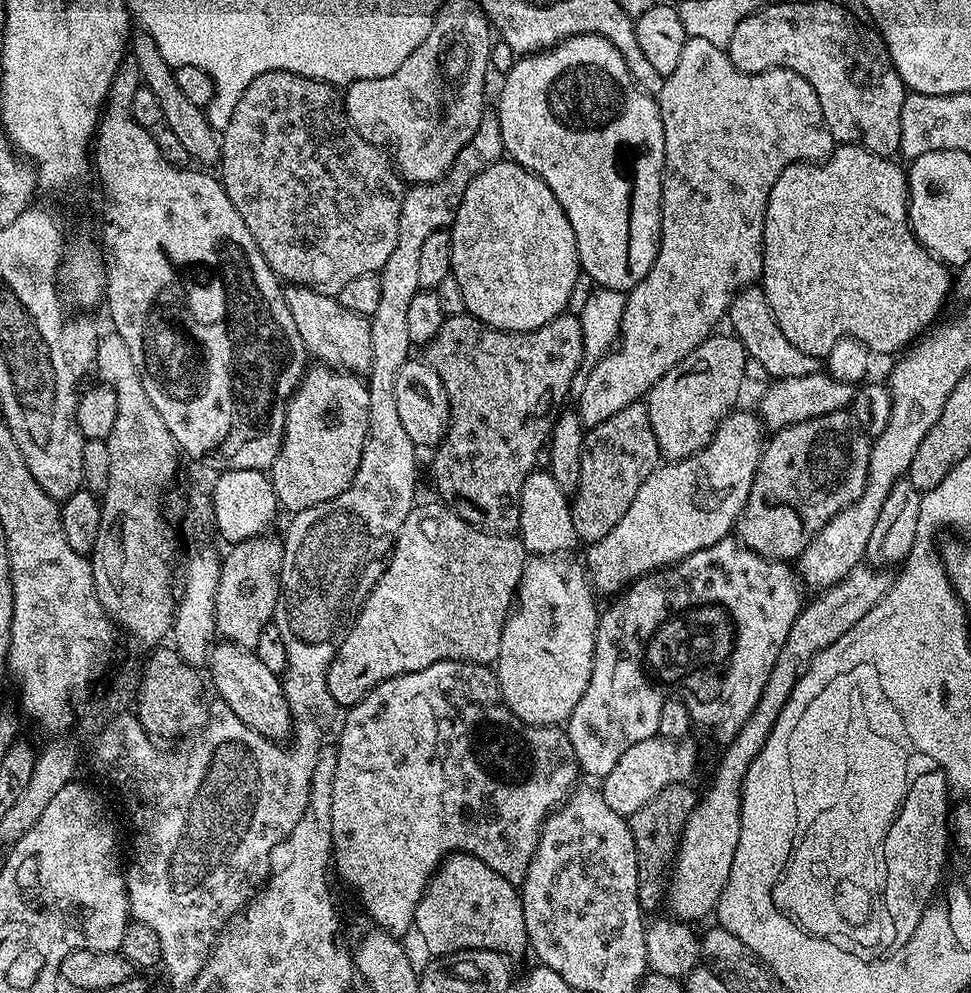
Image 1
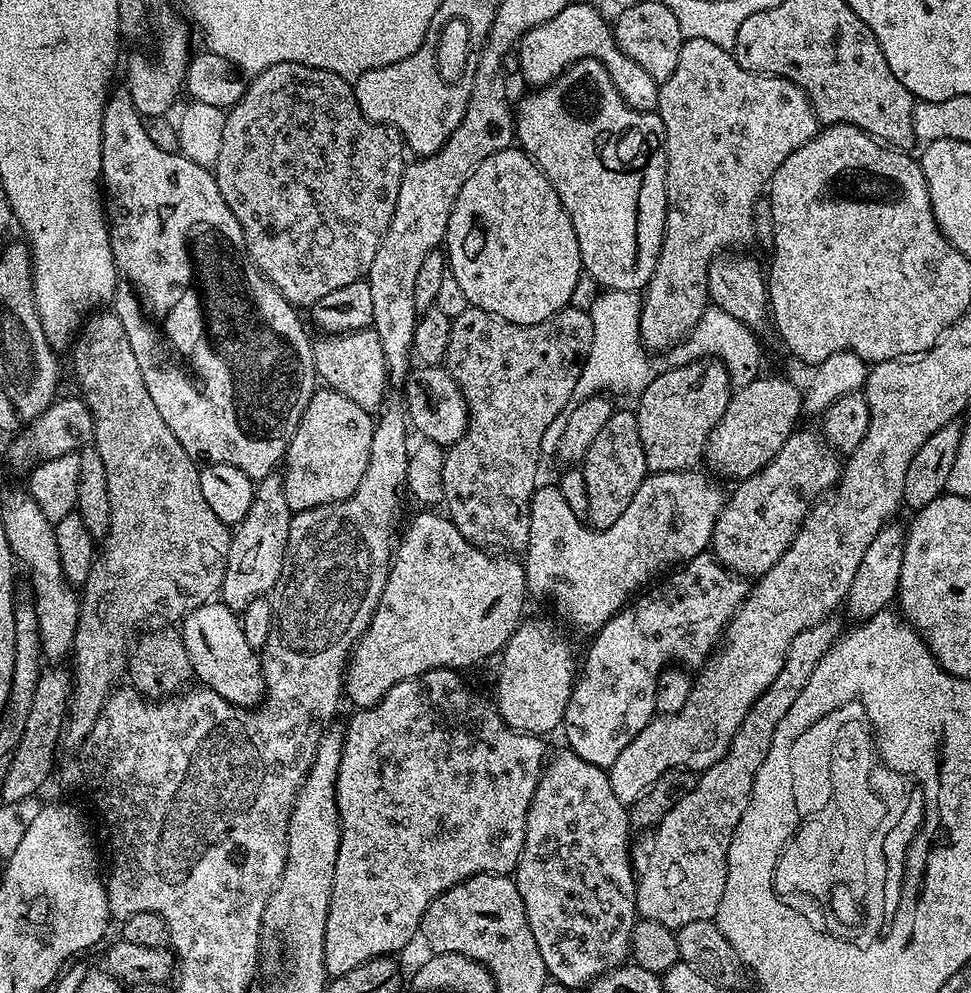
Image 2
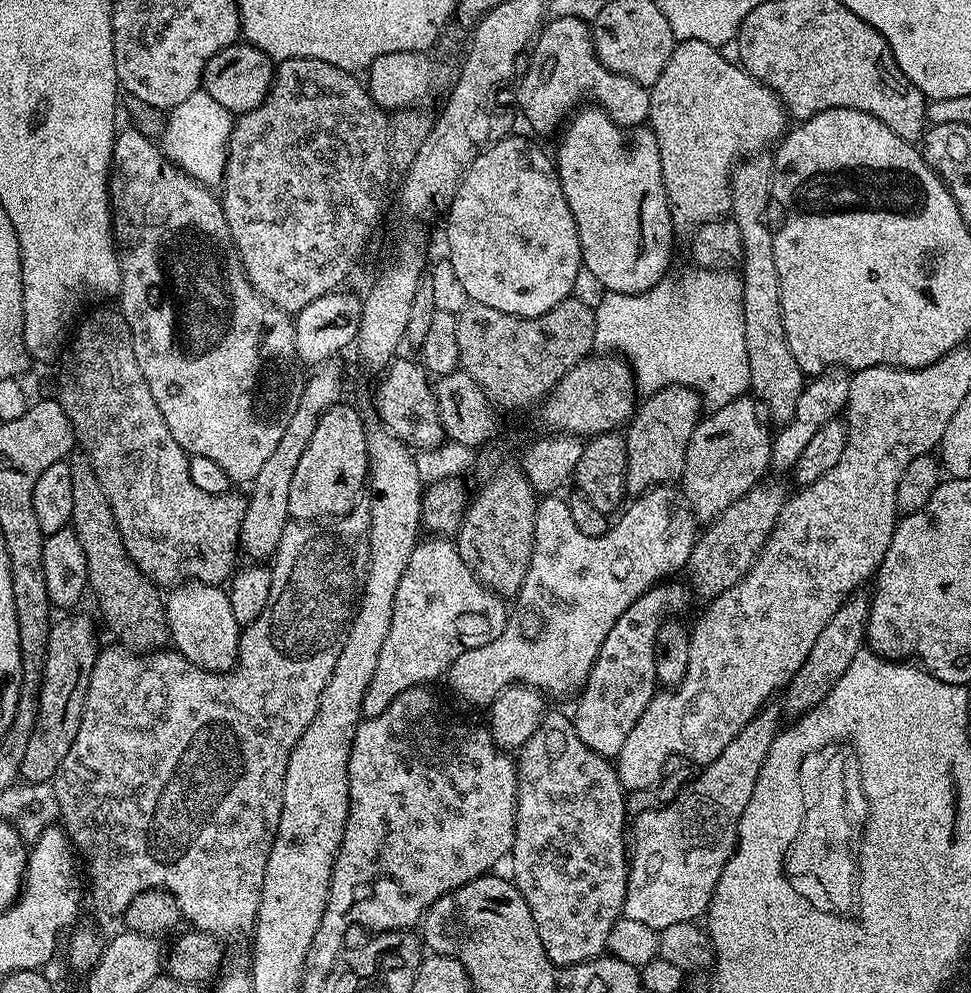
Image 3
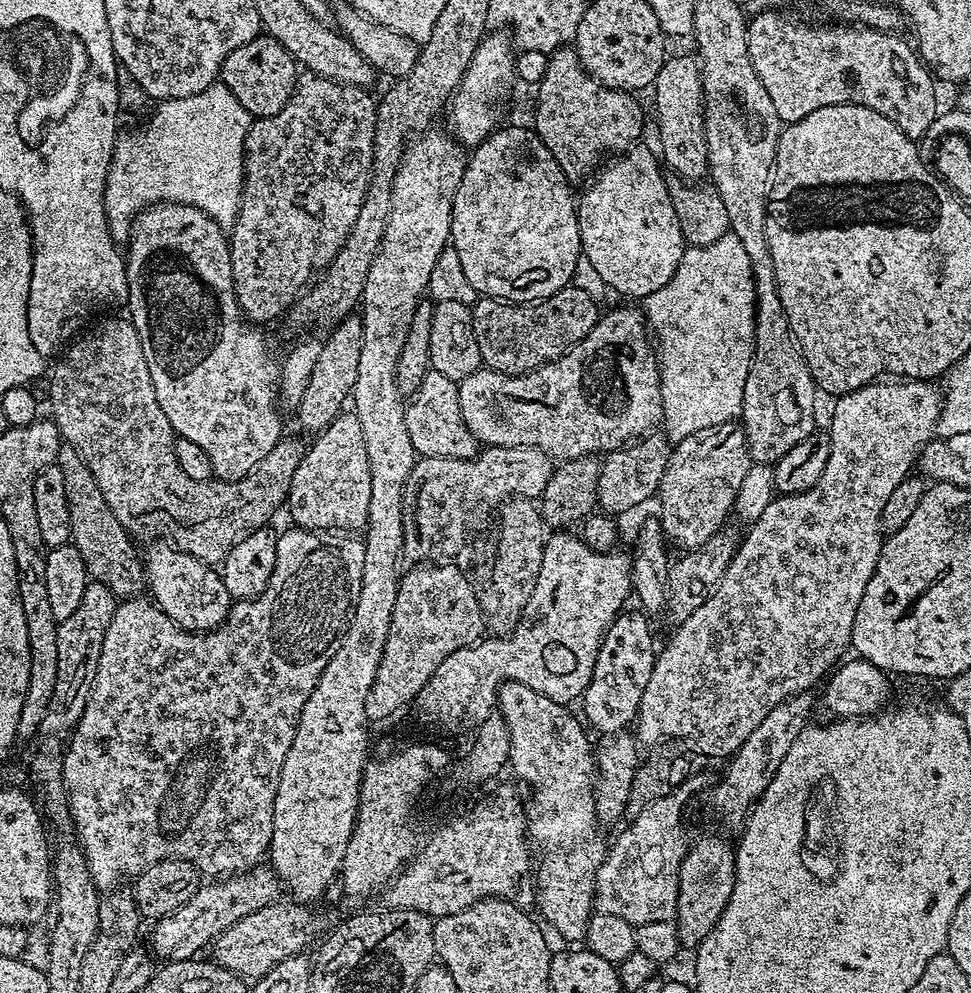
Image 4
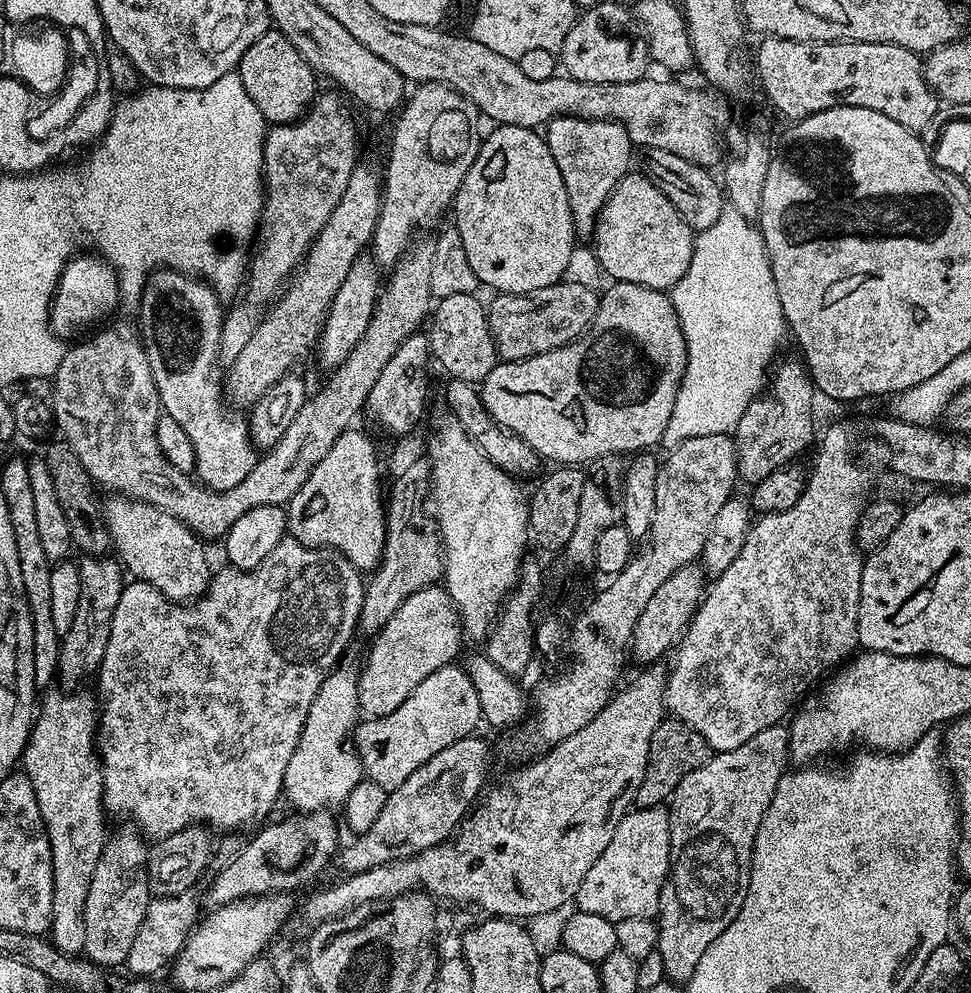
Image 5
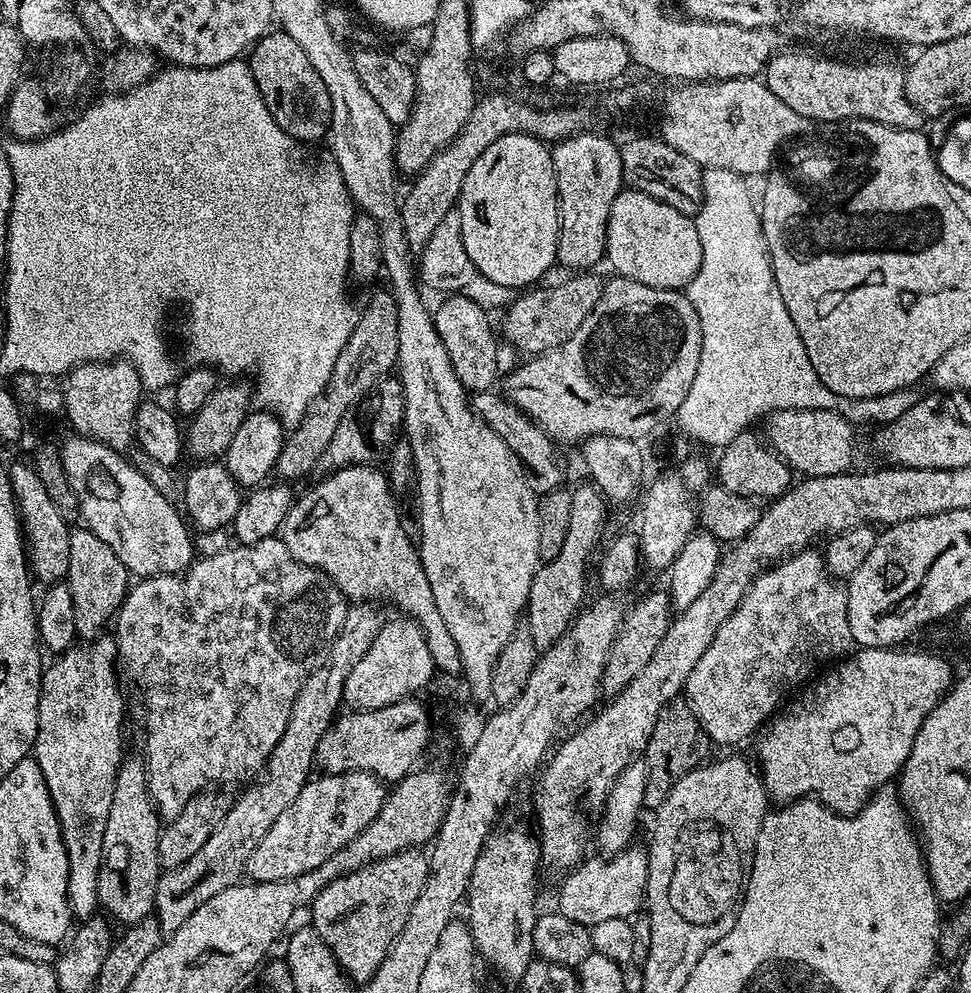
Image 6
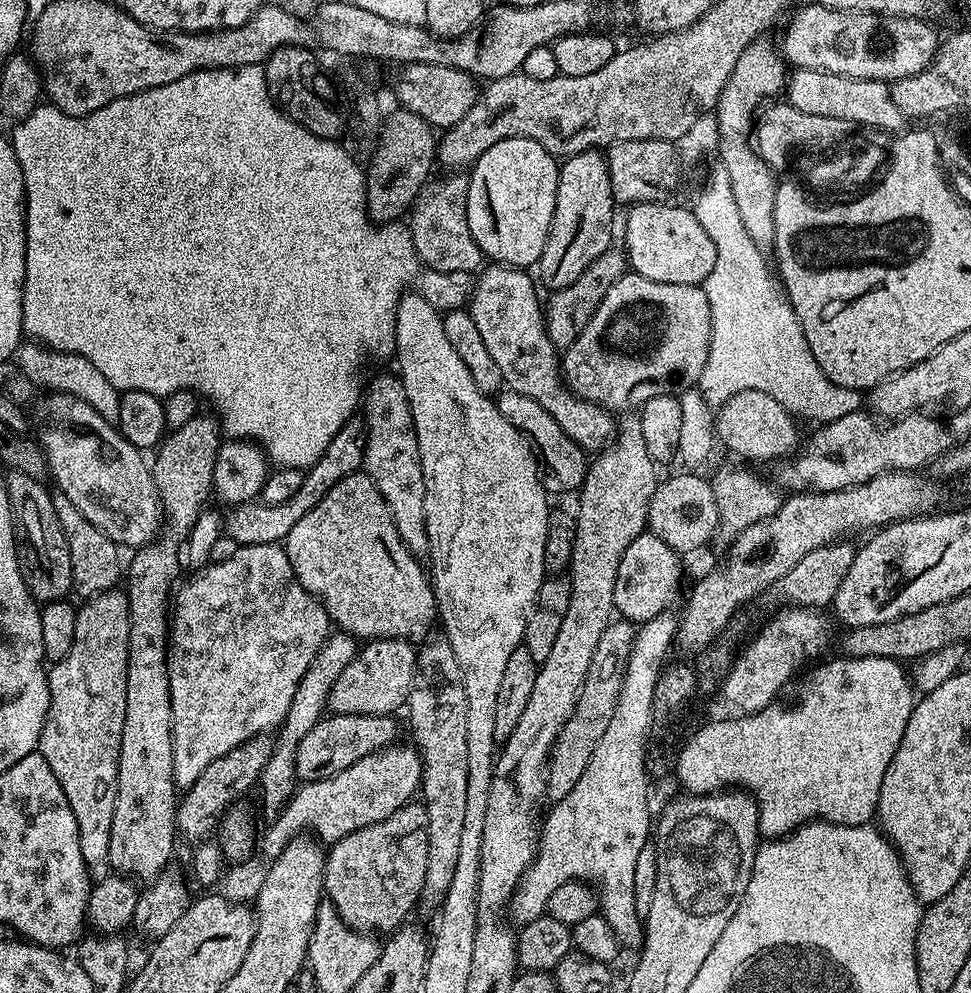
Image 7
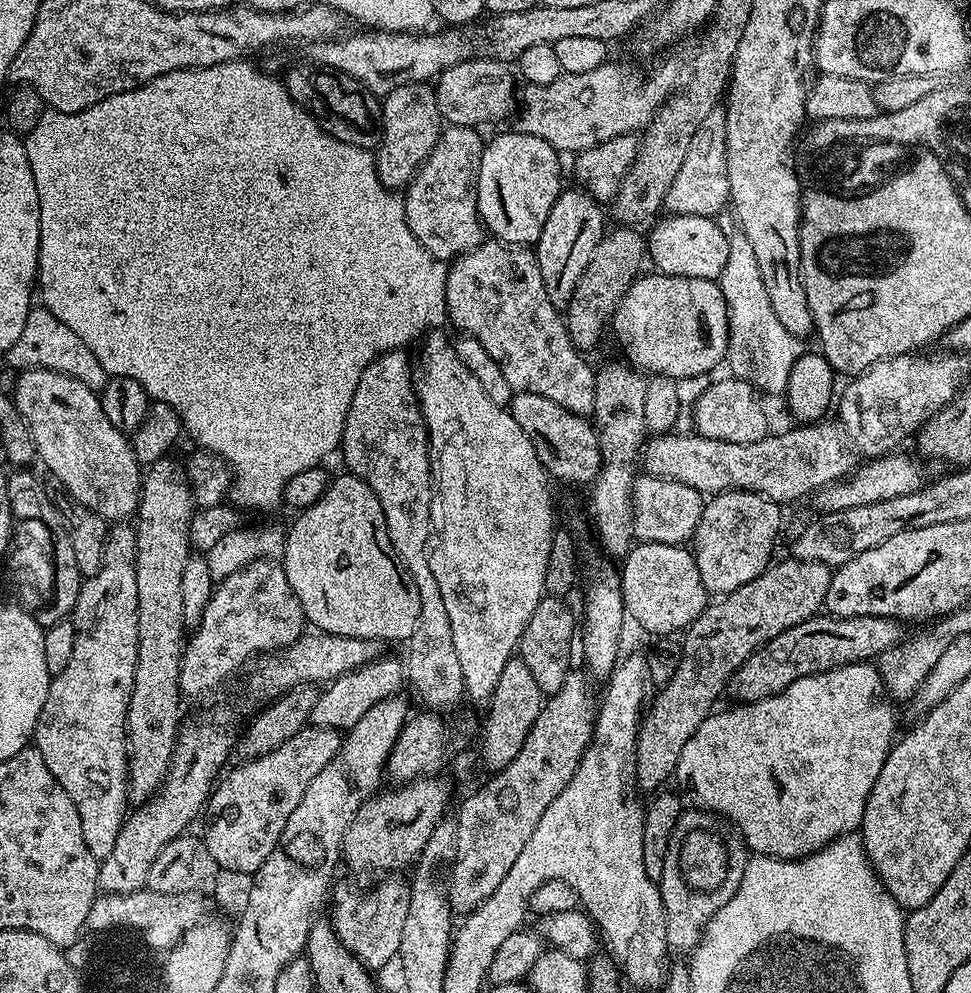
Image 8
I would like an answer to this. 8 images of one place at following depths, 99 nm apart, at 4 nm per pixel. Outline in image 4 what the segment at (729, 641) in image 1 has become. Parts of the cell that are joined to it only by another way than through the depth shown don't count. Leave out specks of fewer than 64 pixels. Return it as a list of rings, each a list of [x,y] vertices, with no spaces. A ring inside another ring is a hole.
[[[625,610],[612,621],[608,631],[604,634],[604,641],[600,643],[598,658],[594,662],[594,674],[590,678],[590,686],[586,686],[582,697],[584,704],[583,719],[586,721],[589,729],[597,728],[600,734],[620,734],[625,731],[624,728],[633,723],[636,714],[640,710],[642,694],[646,694],[646,682],[650,682],[650,674],[654,670],[657,649],[652,648],[652,628],[648,625],[649,617],[643,611]]]

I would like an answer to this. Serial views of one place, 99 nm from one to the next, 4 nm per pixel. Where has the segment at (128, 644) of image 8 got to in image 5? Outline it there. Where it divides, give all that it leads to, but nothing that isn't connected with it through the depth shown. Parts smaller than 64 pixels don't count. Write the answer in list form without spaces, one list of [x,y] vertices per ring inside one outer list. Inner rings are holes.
[[[55,690],[49,691],[48,697],[41,699],[38,704],[38,711],[34,716],[32,731],[28,733],[28,745],[24,747],[22,757],[23,775],[30,778],[30,786],[34,786],[34,798],[38,798],[38,810],[42,814],[42,822],[46,826],[46,834],[52,851],[52,877],[54,878],[54,894],[52,895],[52,927],[50,939],[55,948],[62,950],[67,956],[79,956],[84,951],[86,942],[86,918],[84,907],[86,906],[86,894],[90,894],[90,878],[94,878],[94,866],[98,866],[98,858],[104,849],[106,831],[104,832],[104,779],[100,773],[100,757],[96,750],[96,729],[98,727],[98,700],[95,695],[87,696],[84,690]]]

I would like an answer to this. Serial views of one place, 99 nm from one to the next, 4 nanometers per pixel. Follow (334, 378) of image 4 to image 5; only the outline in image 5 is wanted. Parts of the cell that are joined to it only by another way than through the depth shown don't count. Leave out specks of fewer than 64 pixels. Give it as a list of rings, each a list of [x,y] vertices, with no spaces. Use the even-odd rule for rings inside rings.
[[[368,254],[357,256],[354,266],[350,266],[350,274],[346,274],[342,286],[338,286],[338,294],[334,294],[318,339],[320,360],[325,364],[325,369],[337,368],[346,358],[346,354],[350,354],[350,350],[358,346],[362,334],[366,332],[366,326],[370,326],[370,318],[376,309],[376,297],[380,295],[381,287],[382,272],[376,261]]]

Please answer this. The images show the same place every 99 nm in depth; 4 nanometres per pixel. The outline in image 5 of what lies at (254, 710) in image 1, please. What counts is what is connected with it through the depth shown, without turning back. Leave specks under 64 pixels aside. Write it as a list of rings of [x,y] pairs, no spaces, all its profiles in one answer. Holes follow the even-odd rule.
[[[119,494],[103,505],[104,525],[112,539],[112,548],[129,577],[152,584],[168,600],[195,602],[208,589],[208,556],[201,537],[170,513],[141,500]],[[201,544],[201,545],[200,545]],[[120,555],[120,556],[119,556]],[[128,567],[128,568],[127,568]]]

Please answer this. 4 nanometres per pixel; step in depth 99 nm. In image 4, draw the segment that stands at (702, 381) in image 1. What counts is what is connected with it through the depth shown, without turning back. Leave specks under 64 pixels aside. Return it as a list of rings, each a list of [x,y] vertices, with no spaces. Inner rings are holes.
[[[663,434],[641,436],[639,440],[603,457],[600,466],[600,478],[596,491],[596,503],[604,514],[628,512],[648,499],[655,497],[660,490],[662,474],[668,465],[670,441]],[[657,435],[657,436],[656,436]]]

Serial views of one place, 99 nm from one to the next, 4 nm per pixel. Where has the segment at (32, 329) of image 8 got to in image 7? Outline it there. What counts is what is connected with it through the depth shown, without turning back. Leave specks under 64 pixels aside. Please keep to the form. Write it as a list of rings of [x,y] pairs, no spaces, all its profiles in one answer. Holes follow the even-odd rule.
[[[26,342],[17,349],[17,362],[30,383],[44,388],[43,390],[70,393],[93,406],[106,422],[114,426],[119,425],[121,393],[88,358],[82,358],[73,352],[54,351],[38,342]]]

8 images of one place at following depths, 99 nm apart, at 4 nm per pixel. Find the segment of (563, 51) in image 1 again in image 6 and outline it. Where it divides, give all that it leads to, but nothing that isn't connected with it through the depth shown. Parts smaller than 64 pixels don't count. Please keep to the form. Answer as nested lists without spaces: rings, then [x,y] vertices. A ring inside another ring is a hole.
[[[622,190],[614,198],[614,206],[610,210],[606,260],[612,263],[616,276],[625,276],[627,280],[655,288],[683,289],[696,277],[702,262],[702,242],[698,242],[696,221],[674,210],[674,206],[666,206],[666,202],[650,198],[645,192]]]

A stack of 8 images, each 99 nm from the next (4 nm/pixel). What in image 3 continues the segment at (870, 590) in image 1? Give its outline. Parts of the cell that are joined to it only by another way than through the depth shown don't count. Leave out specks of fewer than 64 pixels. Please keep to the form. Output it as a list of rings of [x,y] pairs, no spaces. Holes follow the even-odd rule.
[[[779,703],[765,704],[757,716],[746,722],[738,738],[734,738],[734,742],[730,742],[730,746],[726,746],[716,760],[703,765],[698,775],[689,780],[673,800],[658,808],[651,808],[631,821],[628,885],[623,908],[623,915],[627,919],[659,930],[678,922],[699,921],[707,913],[708,903],[718,886],[718,878],[736,850],[738,822],[742,818],[742,810],[746,810],[746,802],[750,802],[750,794],[754,794],[758,770],[762,762],[766,762],[777,732],[781,731],[780,716],[782,708]]]

